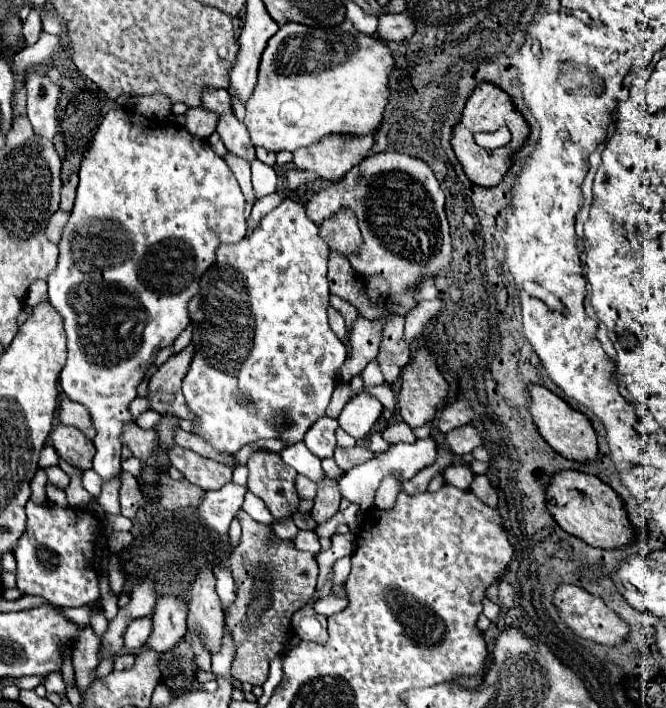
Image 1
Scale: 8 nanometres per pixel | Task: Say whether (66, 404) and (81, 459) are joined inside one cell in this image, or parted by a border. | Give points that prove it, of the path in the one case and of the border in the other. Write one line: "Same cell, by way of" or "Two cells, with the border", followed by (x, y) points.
Two cells, with the border (60, 422), (64, 423), (65, 425), (72, 425), (73, 427), (78, 427), (89, 439), (93, 440)

